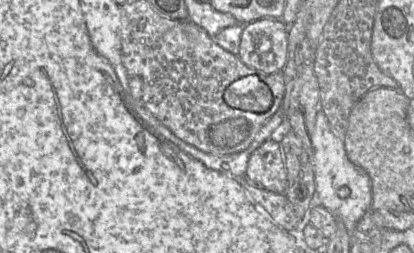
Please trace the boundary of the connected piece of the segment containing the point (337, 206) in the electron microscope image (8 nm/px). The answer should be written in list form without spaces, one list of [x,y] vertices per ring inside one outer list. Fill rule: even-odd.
[[[318,110],[315,127],[311,135],[313,149],[313,170],[315,180],[315,203],[329,210],[337,220],[341,220],[351,237],[358,222],[371,208],[372,192],[371,180],[368,174],[354,165],[347,157],[344,140],[338,138],[331,130],[330,124],[323,113]],[[346,186],[350,192],[346,198],[340,198],[337,191]]]

